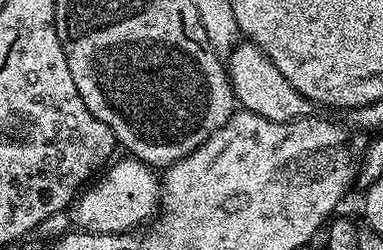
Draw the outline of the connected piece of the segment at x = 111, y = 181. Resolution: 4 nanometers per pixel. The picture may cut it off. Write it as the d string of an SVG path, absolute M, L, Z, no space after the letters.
M131 156L115 162L75 199L76 222L81 231L89 234L126 234L151 223L158 213L162 182L157 171Z

